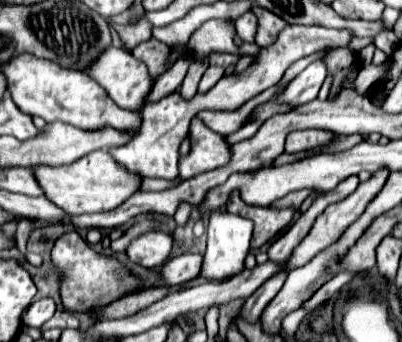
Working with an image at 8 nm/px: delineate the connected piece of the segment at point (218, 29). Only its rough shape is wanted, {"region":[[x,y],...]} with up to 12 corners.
{"region":[[204,22],[190,36],[194,60],[180,86],[186,99],[197,94],[209,54],[238,52],[234,26]]}

